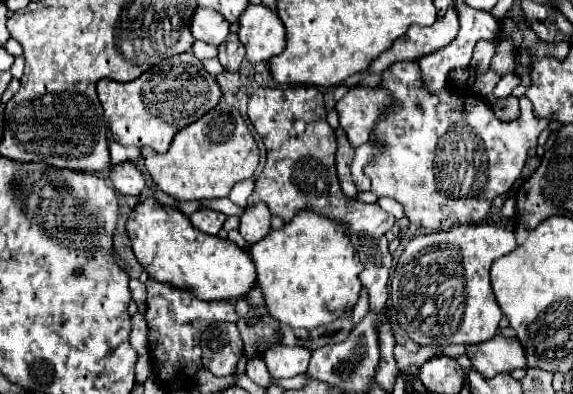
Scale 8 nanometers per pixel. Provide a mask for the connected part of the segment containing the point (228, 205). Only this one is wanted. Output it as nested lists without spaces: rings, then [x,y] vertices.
[[[228,197],[226,199],[210,199],[210,201],[202,201],[202,203],[204,203],[204,207],[210,207],[214,211],[222,211],[224,215],[236,215],[236,217],[240,217],[244,213],[244,209],[238,207],[238,205],[234,205]]]

